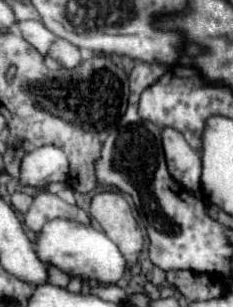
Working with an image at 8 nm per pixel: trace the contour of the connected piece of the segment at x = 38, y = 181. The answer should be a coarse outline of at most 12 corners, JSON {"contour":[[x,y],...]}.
{"contour":[[55,146],[29,150],[19,184],[67,182],[69,164]]}

